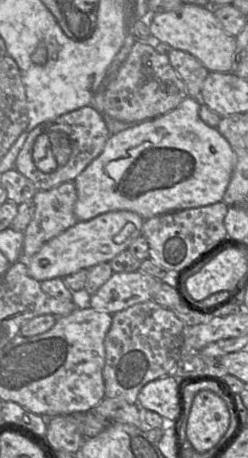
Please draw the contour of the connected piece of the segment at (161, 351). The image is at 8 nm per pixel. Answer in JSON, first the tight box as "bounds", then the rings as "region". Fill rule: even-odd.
{"bounds":[104,300,186,404],"region":[[[149,300],[116,312],[104,340],[105,397],[137,404],[140,390],[150,381],[173,374],[179,359],[186,324],[170,309]]]}

